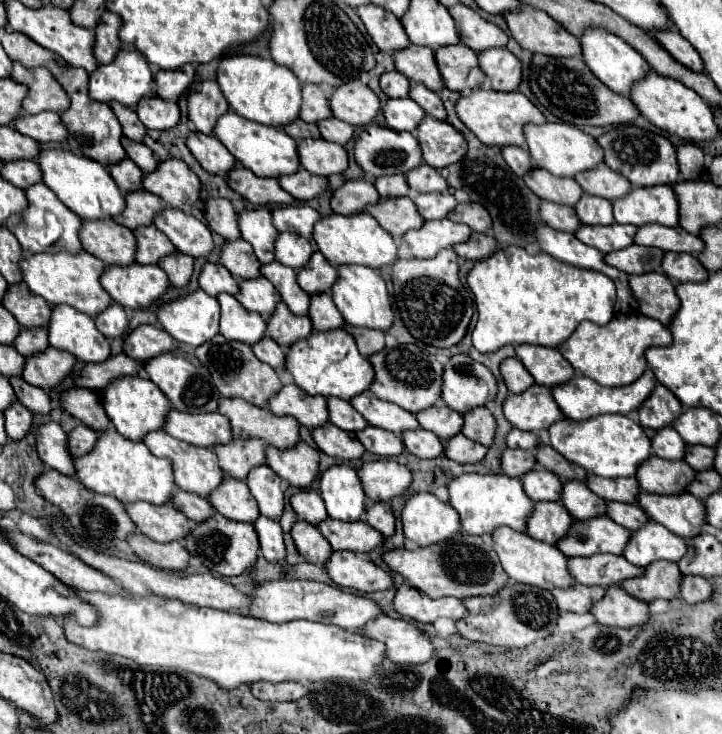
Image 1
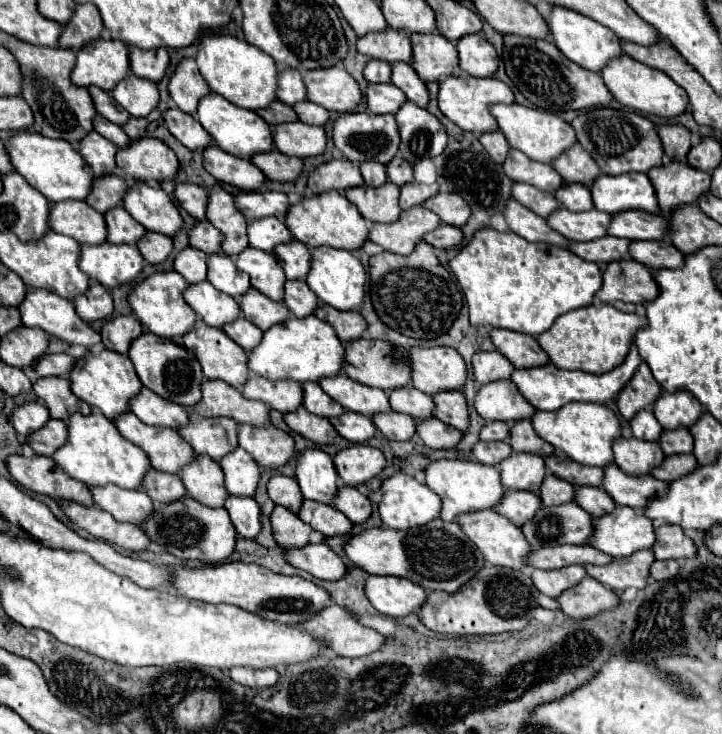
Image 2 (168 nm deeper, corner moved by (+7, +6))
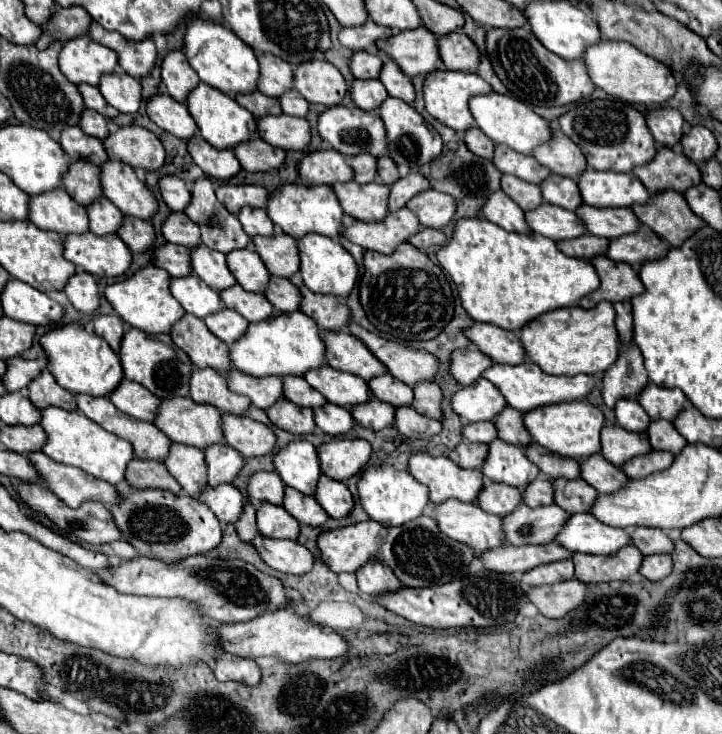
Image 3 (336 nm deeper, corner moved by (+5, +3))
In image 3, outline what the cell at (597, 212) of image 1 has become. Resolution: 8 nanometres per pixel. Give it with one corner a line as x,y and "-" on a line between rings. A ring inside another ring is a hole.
549,175
541,185
541,195
547,203
551,205
559,205
563,209
575,211
583,199
579,195
579,187
577,181
569,179
569,177
559,177
559,175

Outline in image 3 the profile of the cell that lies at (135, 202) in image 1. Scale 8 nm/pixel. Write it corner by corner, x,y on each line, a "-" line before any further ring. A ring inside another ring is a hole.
83,161
69,163
67,175
63,175
63,189
81,205
93,203
103,195
99,183
99,167

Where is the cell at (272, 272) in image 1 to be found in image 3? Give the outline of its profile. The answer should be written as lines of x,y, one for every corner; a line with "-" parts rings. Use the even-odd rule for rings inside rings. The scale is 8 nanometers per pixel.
235,249
227,253
227,267
245,291
263,293
269,283
269,271
261,257
251,249

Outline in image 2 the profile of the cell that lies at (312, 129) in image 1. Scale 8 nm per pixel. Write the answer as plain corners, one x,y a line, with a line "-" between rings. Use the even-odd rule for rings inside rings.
275,100
269,108
257,112
257,114
267,124
271,124
271,126
277,126
277,124
283,124
283,122
297,122
297,114
293,112
293,108
287,106
287,104
283,104
283,102
279,102
279,100

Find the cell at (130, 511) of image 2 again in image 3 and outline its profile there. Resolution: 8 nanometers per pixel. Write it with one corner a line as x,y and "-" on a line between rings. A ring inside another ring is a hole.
41,451
27,453
27,459
39,473
43,485
69,507
79,507
83,501
89,499
101,501
107,507
119,501
119,495
111,483
103,483
87,475
85,471
55,463
53,459
47,459
47,455
43,455

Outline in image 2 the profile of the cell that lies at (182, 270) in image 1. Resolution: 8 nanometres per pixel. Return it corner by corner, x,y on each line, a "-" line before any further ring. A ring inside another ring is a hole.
147,232
137,248
141,250
141,256
149,262
149,264
161,264
169,258
169,254
173,252
173,240
169,236
161,236
157,232

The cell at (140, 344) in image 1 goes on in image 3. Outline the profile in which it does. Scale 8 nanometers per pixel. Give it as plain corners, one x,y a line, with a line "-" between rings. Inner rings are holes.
95,315
93,325
95,325
95,335
103,337
109,343
109,347
117,353
123,331
125,331
123,321
117,315

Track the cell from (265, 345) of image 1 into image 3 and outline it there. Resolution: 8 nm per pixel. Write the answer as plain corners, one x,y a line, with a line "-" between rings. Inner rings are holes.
231,309
219,311
219,315
207,315
207,319
203,319
203,321
209,327
209,331
213,335
217,335
221,341
225,341
227,345
231,345
235,339
239,339
249,325
247,319
243,319
237,311
231,311

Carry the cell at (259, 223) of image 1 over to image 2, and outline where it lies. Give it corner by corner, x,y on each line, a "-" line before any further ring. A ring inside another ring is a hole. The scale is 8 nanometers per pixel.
215,186
209,194
207,206
207,220
225,234
223,252
225,254
239,254
249,246
247,240
247,218
237,210
235,196
221,186

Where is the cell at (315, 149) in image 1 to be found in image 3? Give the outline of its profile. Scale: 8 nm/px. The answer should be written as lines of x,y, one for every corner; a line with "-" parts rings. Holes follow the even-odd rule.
267,115
257,119
259,137
281,149
297,149
303,151
311,141
309,123
303,117
287,117
287,115

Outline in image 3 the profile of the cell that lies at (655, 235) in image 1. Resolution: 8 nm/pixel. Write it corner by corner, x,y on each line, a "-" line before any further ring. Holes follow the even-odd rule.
583,203
575,213
583,219
583,225
591,235
605,239
633,233
639,227
639,221
631,209
599,209

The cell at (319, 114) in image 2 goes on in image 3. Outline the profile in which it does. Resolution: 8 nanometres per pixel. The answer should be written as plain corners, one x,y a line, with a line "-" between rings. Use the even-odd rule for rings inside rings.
289,89
279,97
279,103
285,111
285,115
293,115
293,117
303,117
309,109
309,103
299,95
299,91

